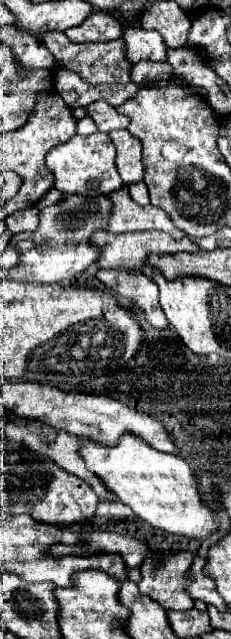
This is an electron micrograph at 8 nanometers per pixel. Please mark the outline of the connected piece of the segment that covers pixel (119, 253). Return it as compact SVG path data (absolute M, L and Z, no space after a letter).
M96 231L96 235L90 237L90 243L94 247L102 249L102 255L98 257L98 267L120 267L120 269L132 269L138 271L148 255L152 253L192 253L198 251L196 243L190 239L172 239L168 233L158 231L140 231L140 233L128 233L128 235L112 235L108 231Z

